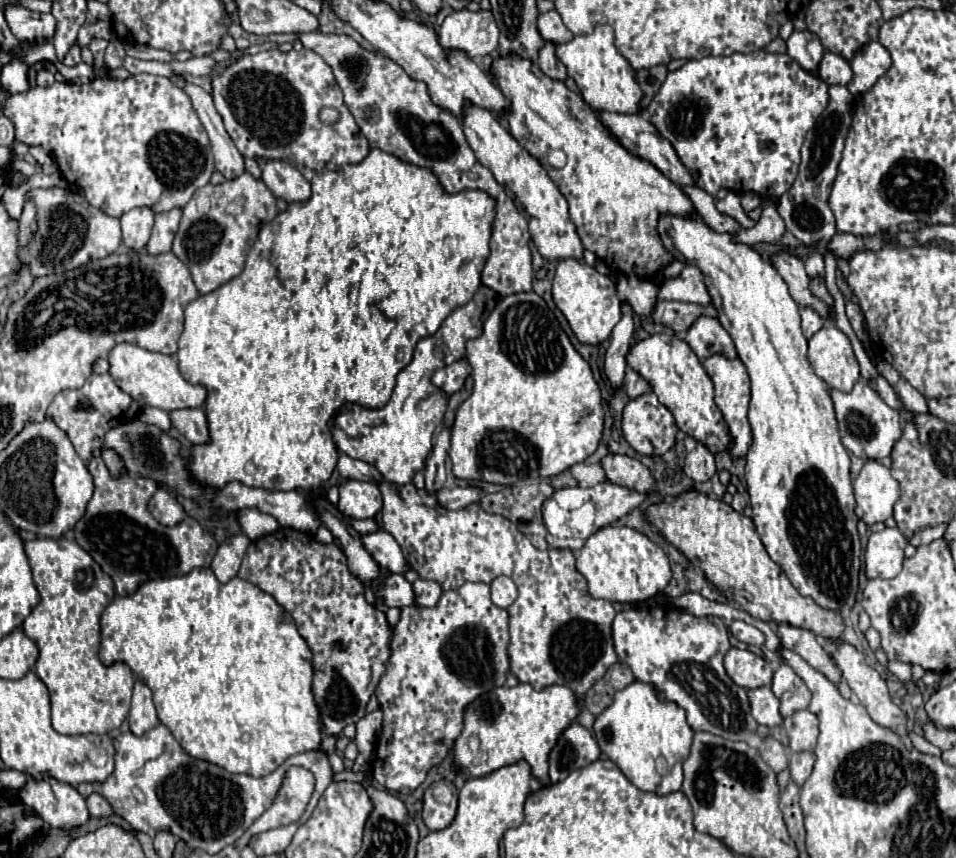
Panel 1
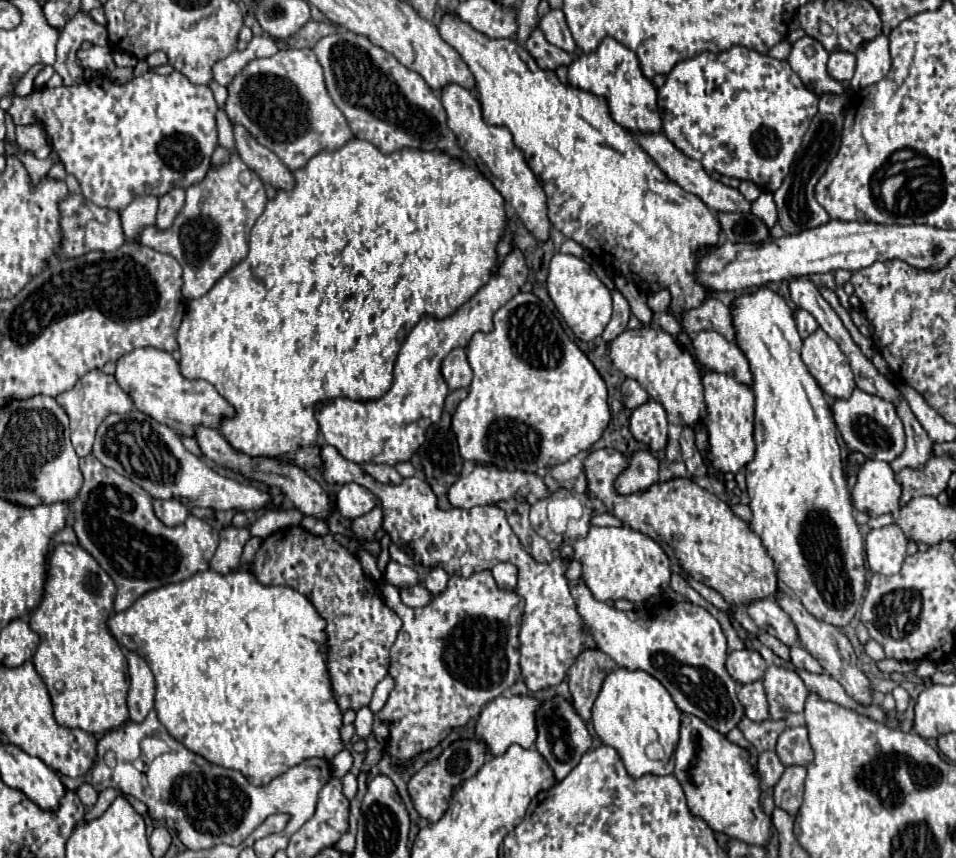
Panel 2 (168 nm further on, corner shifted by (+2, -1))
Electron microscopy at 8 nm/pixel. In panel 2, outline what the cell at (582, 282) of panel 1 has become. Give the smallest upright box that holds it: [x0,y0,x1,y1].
[548,253,612,341]

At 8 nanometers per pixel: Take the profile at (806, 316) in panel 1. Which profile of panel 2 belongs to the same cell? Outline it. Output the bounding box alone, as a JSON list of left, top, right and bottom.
[796,309,818,339]

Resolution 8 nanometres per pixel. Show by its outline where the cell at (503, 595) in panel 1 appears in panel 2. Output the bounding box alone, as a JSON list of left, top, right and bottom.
[492,563,516,591]

